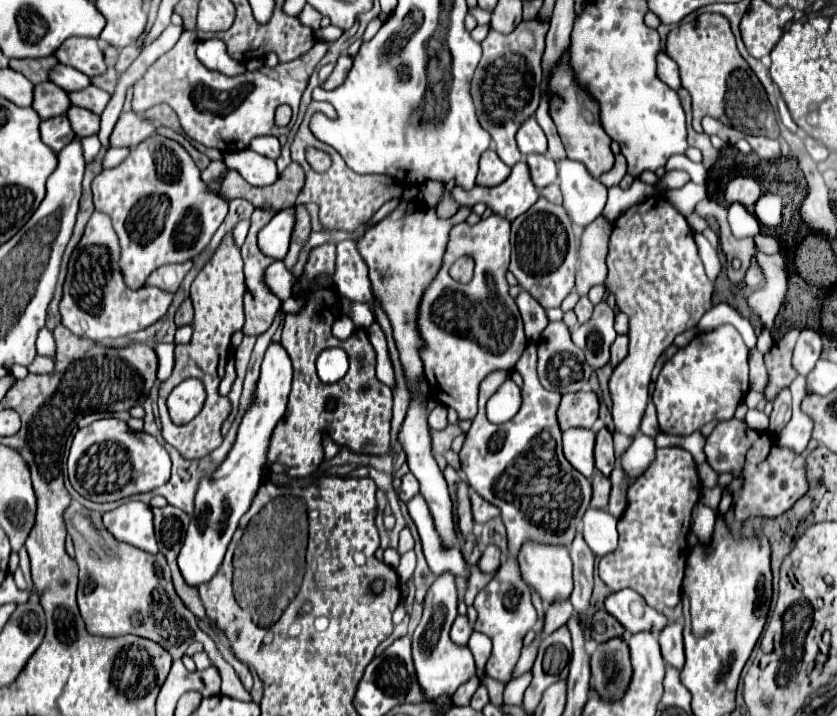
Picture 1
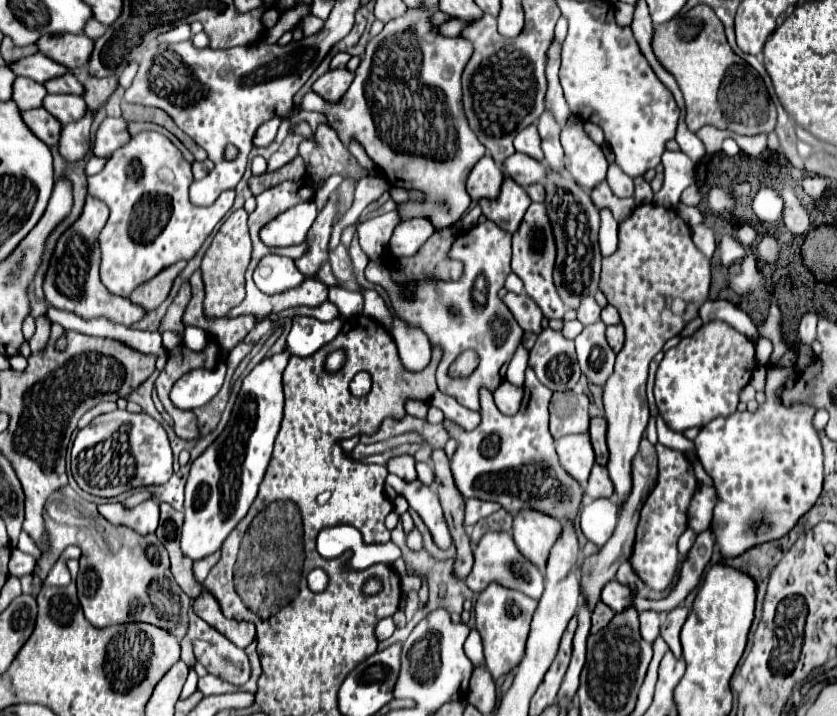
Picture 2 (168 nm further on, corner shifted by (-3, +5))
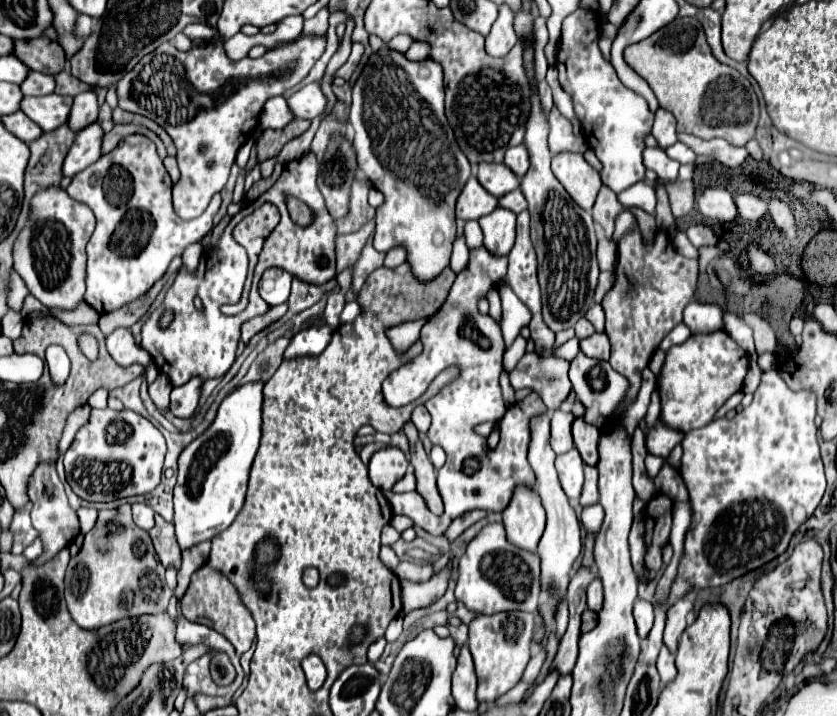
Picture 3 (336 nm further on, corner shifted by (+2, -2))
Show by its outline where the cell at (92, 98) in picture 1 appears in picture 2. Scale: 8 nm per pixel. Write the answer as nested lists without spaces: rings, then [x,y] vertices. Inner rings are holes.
[[[70,72],[70,74],[64,74],[60,78],[54,78],[52,82],[44,84],[48,94],[76,94],[76,96],[84,96],[84,86],[82,82]]]

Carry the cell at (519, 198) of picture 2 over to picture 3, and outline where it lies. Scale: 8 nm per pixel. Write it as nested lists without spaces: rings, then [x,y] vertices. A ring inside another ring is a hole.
[[[495,209],[479,219],[483,229],[483,247],[491,255],[507,255],[515,241],[515,215],[507,209]]]

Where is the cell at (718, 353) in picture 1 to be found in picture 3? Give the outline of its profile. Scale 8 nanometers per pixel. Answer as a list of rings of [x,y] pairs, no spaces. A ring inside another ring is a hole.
[[[725,331],[691,335],[685,343],[667,351],[663,371],[659,375],[661,419],[673,429],[687,433],[713,421],[717,409],[743,387],[749,357]]]

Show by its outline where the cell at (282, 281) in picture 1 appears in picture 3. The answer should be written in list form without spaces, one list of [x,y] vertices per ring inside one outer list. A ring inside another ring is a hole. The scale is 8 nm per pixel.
[[[267,269],[259,283],[259,293],[267,301],[267,305],[281,305],[289,299],[291,291],[291,275],[283,273],[283,269]]]

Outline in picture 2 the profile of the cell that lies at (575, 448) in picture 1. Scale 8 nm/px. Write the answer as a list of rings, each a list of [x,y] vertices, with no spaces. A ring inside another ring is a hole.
[[[570,434],[556,442],[556,452],[560,456],[560,464],[568,474],[572,474],[580,484],[588,480],[588,474],[594,466],[594,450],[590,442],[590,434]]]

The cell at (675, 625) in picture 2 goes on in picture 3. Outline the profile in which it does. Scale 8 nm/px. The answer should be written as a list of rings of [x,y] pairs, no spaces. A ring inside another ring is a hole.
[[[683,599],[677,601],[669,611],[667,611],[667,625],[665,625],[665,637],[663,643],[669,647],[671,653],[677,651],[677,643],[681,633],[687,629],[687,615],[693,609],[693,601],[691,599]]]

